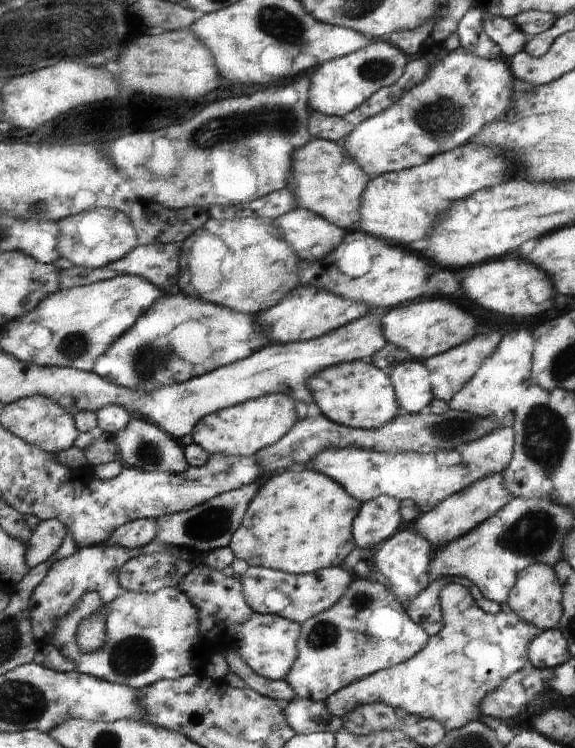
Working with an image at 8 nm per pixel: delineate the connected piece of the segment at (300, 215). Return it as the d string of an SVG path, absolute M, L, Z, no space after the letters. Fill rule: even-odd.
M300 207L276 218L274 226L280 226L284 239L306 262L323 261L347 236L343 227Z

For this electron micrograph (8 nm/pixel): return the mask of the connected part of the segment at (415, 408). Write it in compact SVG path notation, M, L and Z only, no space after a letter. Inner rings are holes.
M412 359L399 362L388 374L394 383L401 412L423 412L435 400L431 373L424 361Z

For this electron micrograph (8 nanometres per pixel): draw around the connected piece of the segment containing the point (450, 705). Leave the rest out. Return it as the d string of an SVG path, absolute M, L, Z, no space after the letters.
M448 583L441 594L443 609L443 630L431 635L426 648L420 650L408 661L400 665L379 670L370 677L361 678L351 682L326 700L327 709L333 715L342 718L344 714L351 713L360 705L372 704L372 702L384 702L393 709L402 708L410 716L422 716L422 718L436 719L443 723L446 732L454 729L462 729L468 722L478 721L482 718L479 705L484 697L499 689L519 670L526 666L529 658L526 656L526 646L539 633L539 627L520 618L513 611L498 614L490 614L484 611L475 601L474 596L467 587L461 584Z

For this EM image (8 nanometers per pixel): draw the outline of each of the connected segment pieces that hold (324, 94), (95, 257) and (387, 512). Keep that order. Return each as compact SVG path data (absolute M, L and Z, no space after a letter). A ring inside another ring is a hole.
M375 40L364 50L324 62L324 66L309 74L311 106L314 111L326 116L341 117L351 113L383 87L394 85L406 72L406 64L408 58L404 56L404 52L400 52L398 46L388 40Z
M102 208L92 212L80 213L60 221L63 241L60 242L60 250L64 258L73 262L76 266L99 269L126 258L132 250L141 245L139 231L127 212Z
M380 495L364 503L364 510L360 511L360 518L356 518L356 546L367 549L392 538L403 520L400 514L400 503L397 498Z

